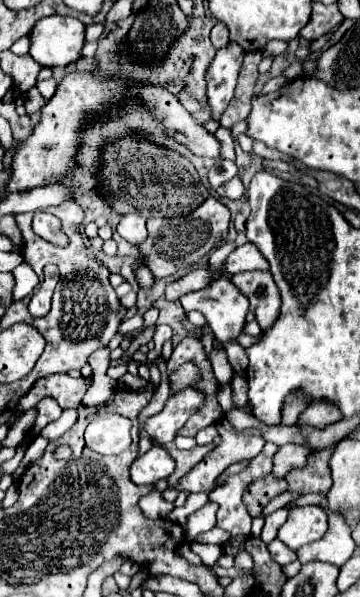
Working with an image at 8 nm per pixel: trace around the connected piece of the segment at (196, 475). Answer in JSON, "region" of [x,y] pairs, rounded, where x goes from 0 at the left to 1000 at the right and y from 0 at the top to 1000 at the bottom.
{"region":[[[628,700],[606,709],[600,717],[617,740],[583,760],[572,760],[556,777],[544,777],[544,784],[533,784],[533,791],[522,791],[483,814],[486,819],[522,824],[583,824],[600,814],[606,797],[639,777],[667,771],[694,771],[728,755],[733,737],[722,730],[678,730],[672,724],[644,717]]]}

